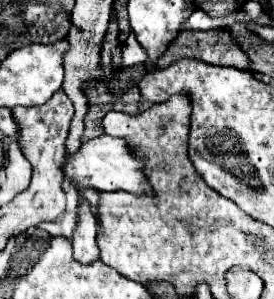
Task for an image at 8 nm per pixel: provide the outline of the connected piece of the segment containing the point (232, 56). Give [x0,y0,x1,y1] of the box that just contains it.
[156,31,248,69]

